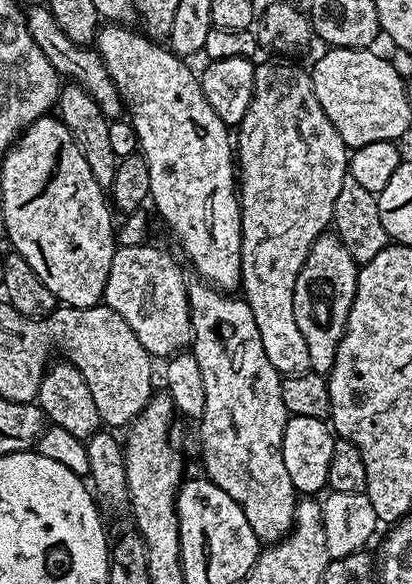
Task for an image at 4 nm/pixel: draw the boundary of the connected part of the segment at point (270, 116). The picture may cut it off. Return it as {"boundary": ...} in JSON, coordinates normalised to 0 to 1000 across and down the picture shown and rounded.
{"boundary":[[[658,101],[667,103],[619,115],[609,182],[600,182],[600,195],[590,195],[590,209],[570,226],[585,344],[583,498],[600,524],[609,524],[609,538],[619,538],[619,558],[629,558],[629,579],[638,579],[638,599],[648,599],[658,627],[694,646],[750,635],[745,586],[735,586],[711,536],[716,476],[726,476],[755,421],[806,385],[813,339],[823,339],[823,318],[833,318],[845,296],[852,260],[823,236],[823,223],[803,216],[803,202],[784,195],[784,182],[765,168],[757,128],[721,110],[680,110],[680,101]]]}

